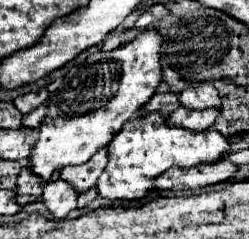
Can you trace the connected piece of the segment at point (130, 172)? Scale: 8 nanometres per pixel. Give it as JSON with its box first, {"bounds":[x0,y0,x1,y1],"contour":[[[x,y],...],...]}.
{"bounds":[98,114,230,200],"contour":[[[144,114],[128,120],[108,144],[108,164],[98,178],[98,192],[108,200],[142,200],[146,194],[156,190],[154,180],[168,168],[192,168],[198,164],[214,164],[230,154],[230,142],[218,130],[210,128],[204,134],[186,132],[184,128],[170,128],[166,120],[158,114]]]}

